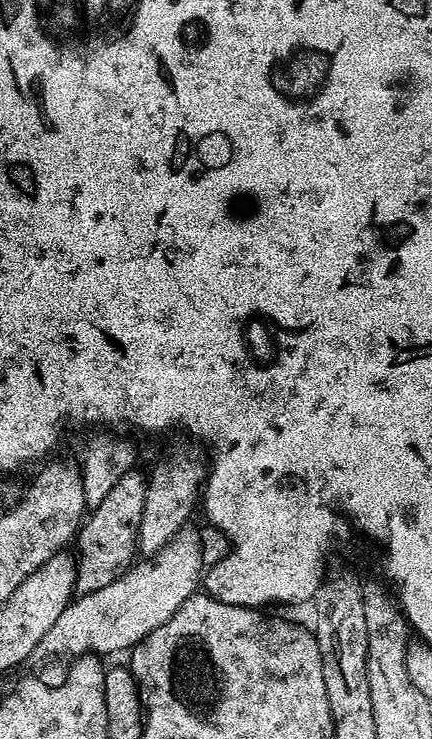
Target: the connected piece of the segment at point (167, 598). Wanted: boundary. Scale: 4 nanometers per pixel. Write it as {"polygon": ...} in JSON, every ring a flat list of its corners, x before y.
{"polygon":[[184,539,171,540,155,558,144,563,148,565,137,563,134,568,136,584,124,584,125,581,119,579,110,586,102,586,102,590,73,599,66,610,58,614,58,622,46,630,36,652,67,658,89,654,107,658,111,652,127,653,135,648,194,595,193,589,188,587,196,580,195,568,200,564,200,556,196,553,195,542]]}

